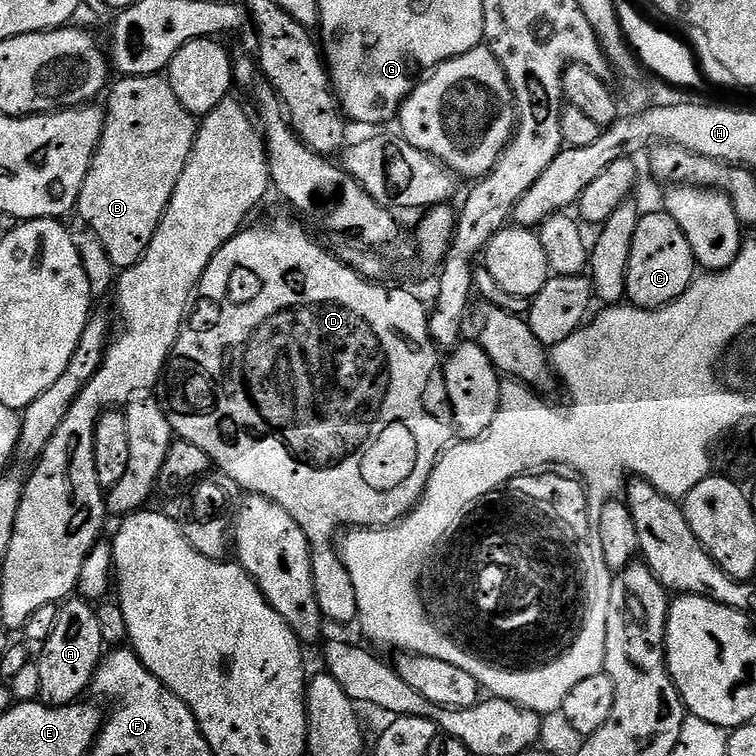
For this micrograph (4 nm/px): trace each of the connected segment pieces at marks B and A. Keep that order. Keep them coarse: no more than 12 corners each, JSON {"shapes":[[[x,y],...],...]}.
{"shapes":[[[163,75],[107,93],[78,213],[116,270],[144,257],[198,120]],[[59,605],[39,649],[39,703],[74,704],[106,655],[96,608]]]}

